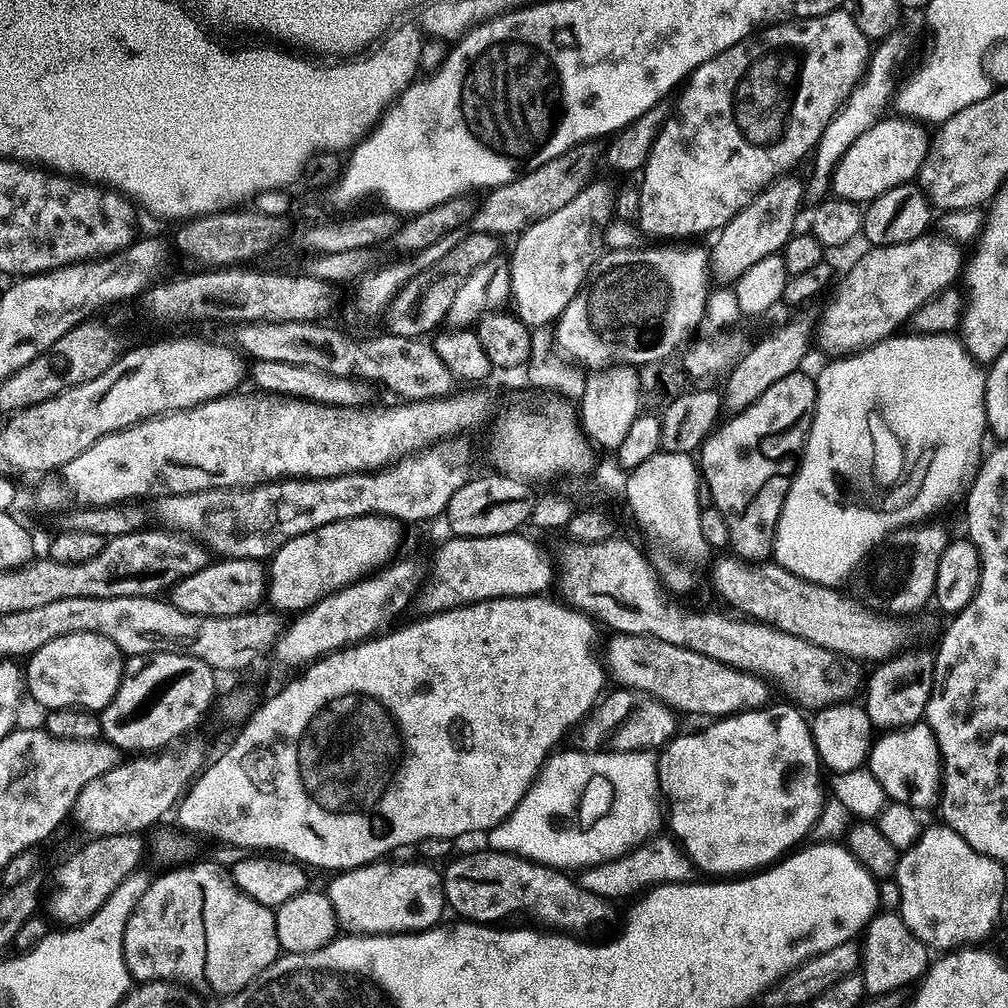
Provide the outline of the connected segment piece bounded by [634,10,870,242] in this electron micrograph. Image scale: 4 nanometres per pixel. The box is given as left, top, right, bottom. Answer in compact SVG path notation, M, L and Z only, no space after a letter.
M833 10L831 12L821 12L819 14L809 14L803 18L793 18L783 22L777 22L771 26L764 26L759 29L755 34L746 37L746 42L754 42L758 44L758 50L756 52L776 52L776 54L770 54L762 60L762 56L750 56L750 66L740 74L740 78L736 80L734 84L734 106L742 108L738 120L736 120L736 126L738 126L738 134L744 134L744 136L786 136L784 142L780 144L780 156L760 156L758 150L754 150L752 146L748 146L746 142L742 142L740 136L724 136L720 130L714 130L714 122L710 120L710 98L708 98L708 90L710 90L710 80L714 80L714 72L720 74L720 68L718 64L711 64L714 62L714 58L710 58L706 62L702 62L702 66L698 66L693 70L692 75L688 77L686 83L679 89L680 97L676 100L676 109L673 110L672 116L668 116L664 120L664 125L658 128L656 137L652 142L652 148L649 151L648 160L644 162L642 167L642 175L639 177L638 183L640 185L640 203L635 205L634 212L636 212L636 220L640 223L640 228L648 236L661 236L661 241L664 242L676 242L681 238L700 238L703 232L709 232L709 234L715 233L717 230L726 226L726 222L730 222L730 218L734 218L734 214L738 214L738 210L742 210L745 206L752 201L765 186L771 184L777 176L787 173L798 160L802 159L804 155L806 157L816 147L816 143L822 136L822 130L826 130L826 126L834 118L834 114L843 104L846 102L846 98L850 98L850 94L856 88L856 83L859 82L864 76L864 71L868 68L868 58L870 55L870 41L866 38L866 34L862 34L862 30L858 30L858 22L852 17L851 11Z

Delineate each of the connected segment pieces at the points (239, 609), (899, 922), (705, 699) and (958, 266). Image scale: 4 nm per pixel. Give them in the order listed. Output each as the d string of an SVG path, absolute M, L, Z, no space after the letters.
M220 558L209 562L202 570L198 570L198 574L182 578L170 589L170 602L175 608L199 616L233 616L254 612L261 607L265 596L266 568L259 560Z
M877 911L864 927L860 949L860 968L864 978L864 991L868 996L881 996L887 992L898 992L915 985L928 970L930 963L929 945L912 933L899 911Z
M616 634L608 644L606 666L615 683L622 688L633 688L651 696L653 700L661 700L677 713L693 712L704 718L723 718L737 712L748 712L751 708L763 708L769 703L769 681L753 672L744 672L741 668L732 668L728 664L718 662L714 658L706 658L706 654L698 654L694 650L686 650L682 646L674 646L670 642L662 642L653 636L626 636Z
M925 234L914 238L910 242L902 242L898 246L878 246L877 248L869 247L868 252L864 252L856 260L856 265L848 272L848 277L840 286L840 290L837 292L836 297L828 304L828 310L825 312L824 317L818 320L818 348L821 348L824 352L829 352L829 357L839 358L841 356L849 355L853 352L858 352L862 348L869 348L872 344L877 344L880 340L884 340L887 336L899 333L900 328L911 321L912 316L920 307L923 306L928 300L934 299L940 292L946 288L951 288L957 283L956 279L961 279L964 270L964 257L962 258L963 247L957 243L957 241L944 236L932 236L933 234Z

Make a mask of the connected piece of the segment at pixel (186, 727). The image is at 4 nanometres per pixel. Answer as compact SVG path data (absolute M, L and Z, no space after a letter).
M159 652L141 664L144 665L137 672L125 675L114 698L98 716L103 739L121 753L130 752L126 754L149 754L168 748L192 732L191 728L207 714L208 707L213 707L218 696L217 673L198 658Z

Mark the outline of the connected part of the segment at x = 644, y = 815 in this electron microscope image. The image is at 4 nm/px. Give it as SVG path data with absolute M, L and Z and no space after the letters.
M575 750L576 752L560 752L548 757L544 762L543 768L540 769L532 785L528 788L528 793L520 799L516 809L509 814L508 817L497 824L495 828L487 833L488 846L493 852L515 852L517 856L525 856L528 860L533 860L536 864L545 864L551 868L561 870L570 870L568 868L576 868L575 870L583 870L592 864L601 864L606 860L613 860L628 849L635 848L637 844L648 839L657 831L656 828L662 824L662 806L656 802L658 800L658 781L656 778L656 761L657 757L651 751L646 752L625 752L617 750L617 752L604 752L605 750Z

